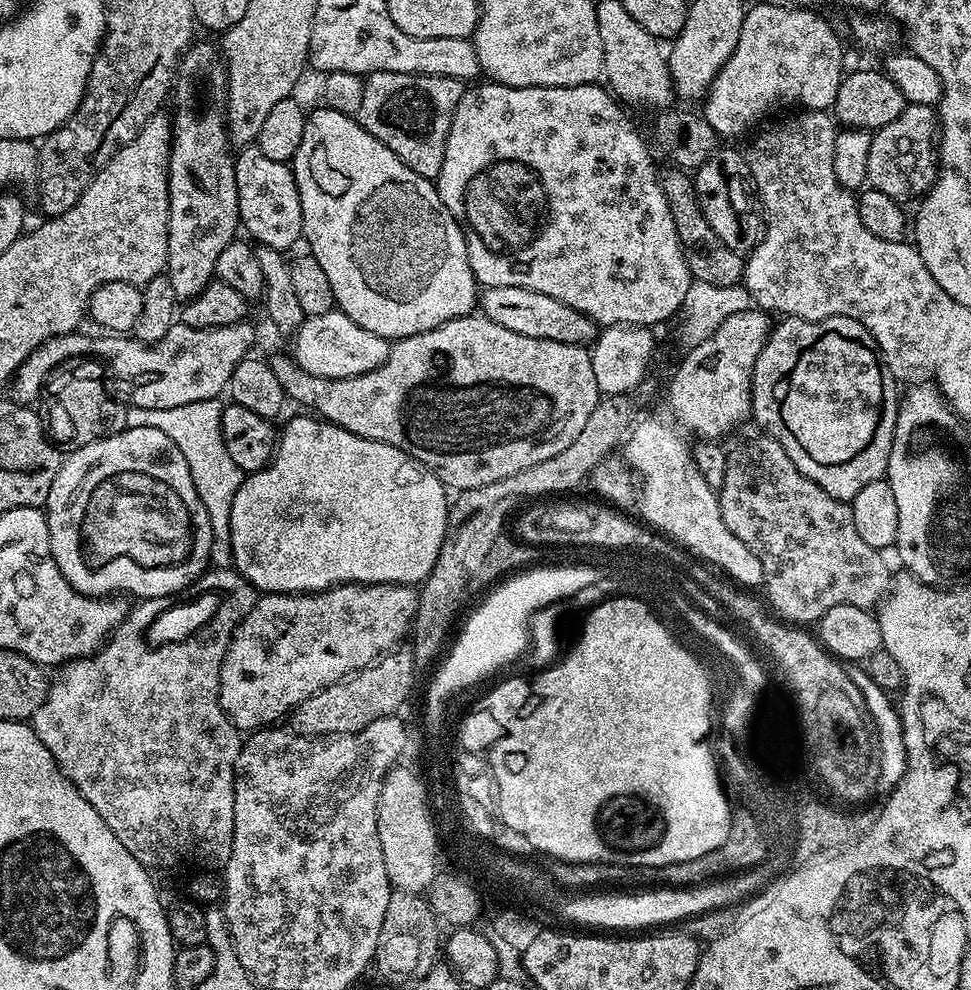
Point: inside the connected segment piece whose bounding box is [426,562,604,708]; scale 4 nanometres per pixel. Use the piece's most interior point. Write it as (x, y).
(496, 633)

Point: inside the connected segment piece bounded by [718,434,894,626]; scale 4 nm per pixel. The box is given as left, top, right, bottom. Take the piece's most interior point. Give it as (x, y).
(812, 556)

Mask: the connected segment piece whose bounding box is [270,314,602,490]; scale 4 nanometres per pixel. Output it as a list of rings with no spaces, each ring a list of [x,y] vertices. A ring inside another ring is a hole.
[[[483,314],[459,316],[434,330],[426,330],[422,334],[414,334],[410,338],[395,341],[389,347],[386,362],[366,374],[358,374],[350,378],[322,378],[318,374],[310,374],[310,370],[302,370],[291,355],[271,357],[270,363],[278,383],[282,386],[285,397],[296,404],[301,404],[301,409],[315,414],[329,424],[337,424],[342,430],[350,430],[350,434],[358,434],[374,442],[386,442],[406,454],[410,454],[420,464],[425,464],[431,472],[444,484],[445,489],[463,490],[466,488],[487,486],[498,482],[502,478],[510,478],[510,474],[518,474],[518,470],[526,470],[530,466],[538,466],[538,462],[546,462],[546,458],[554,458],[578,434],[582,434],[582,426],[590,422],[590,414],[598,406],[602,394],[598,390],[598,382],[594,378],[592,354],[587,347],[566,342],[554,342],[542,338],[530,338],[526,334],[514,334],[514,330],[506,330],[506,326],[498,326],[498,322],[490,322]]]

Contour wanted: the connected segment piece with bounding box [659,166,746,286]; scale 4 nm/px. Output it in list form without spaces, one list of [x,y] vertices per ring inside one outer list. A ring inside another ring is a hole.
[[[668,166],[659,173],[660,185],[668,199],[670,214],[674,218],[674,226],[678,230],[680,245],[684,247],[686,266],[692,271],[693,280],[710,282],[710,286],[734,286],[744,279],[745,257],[739,252],[730,250],[730,246],[723,244],[710,230],[710,222],[702,214],[696,201],[694,180],[683,168]]]

